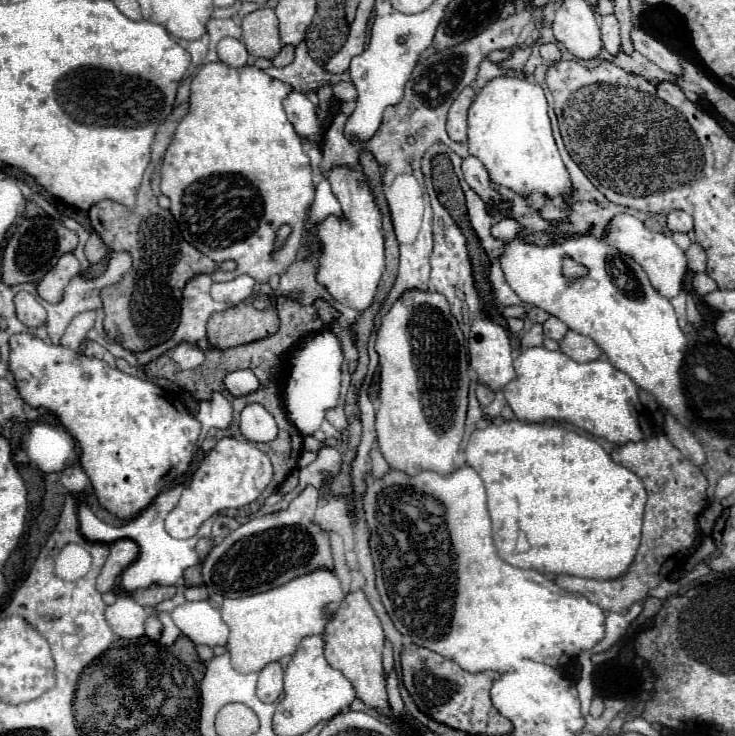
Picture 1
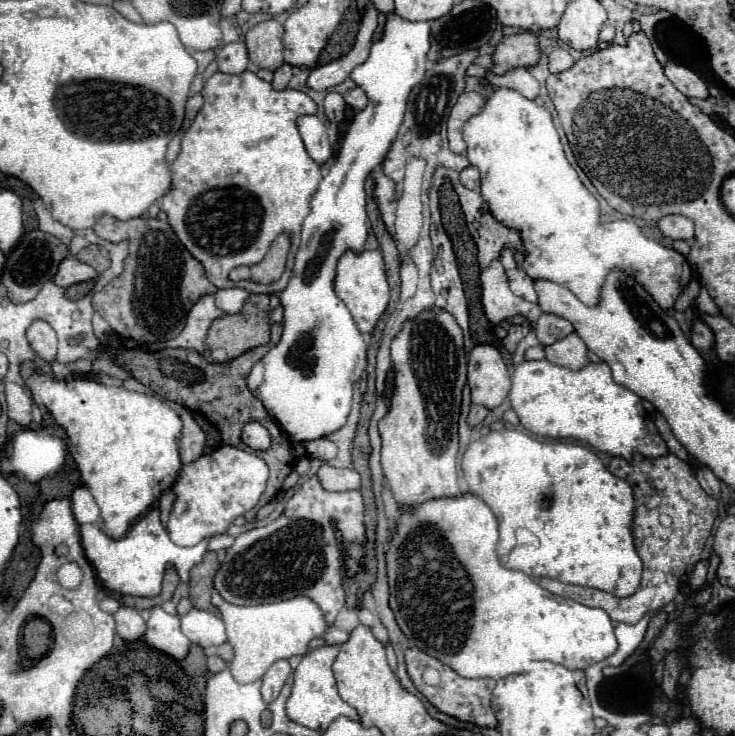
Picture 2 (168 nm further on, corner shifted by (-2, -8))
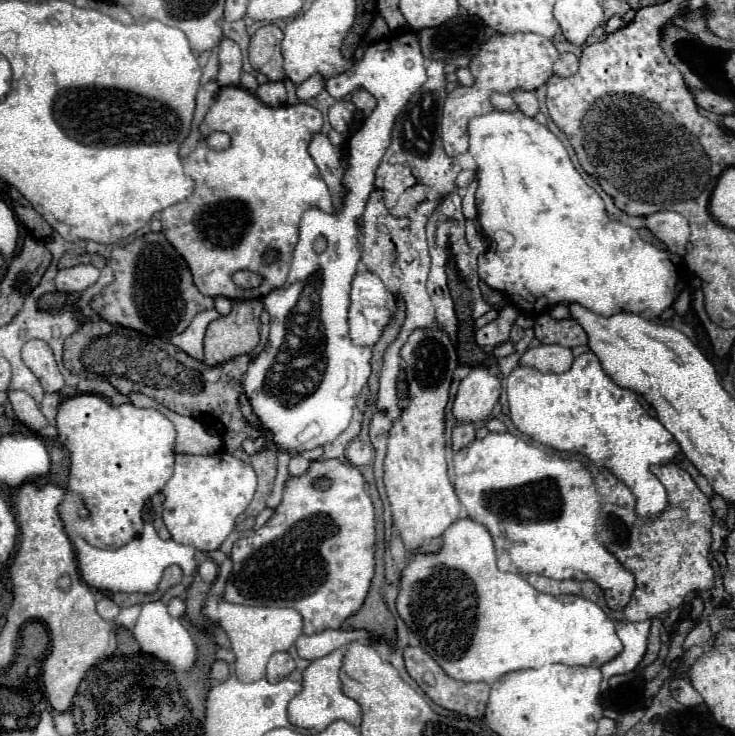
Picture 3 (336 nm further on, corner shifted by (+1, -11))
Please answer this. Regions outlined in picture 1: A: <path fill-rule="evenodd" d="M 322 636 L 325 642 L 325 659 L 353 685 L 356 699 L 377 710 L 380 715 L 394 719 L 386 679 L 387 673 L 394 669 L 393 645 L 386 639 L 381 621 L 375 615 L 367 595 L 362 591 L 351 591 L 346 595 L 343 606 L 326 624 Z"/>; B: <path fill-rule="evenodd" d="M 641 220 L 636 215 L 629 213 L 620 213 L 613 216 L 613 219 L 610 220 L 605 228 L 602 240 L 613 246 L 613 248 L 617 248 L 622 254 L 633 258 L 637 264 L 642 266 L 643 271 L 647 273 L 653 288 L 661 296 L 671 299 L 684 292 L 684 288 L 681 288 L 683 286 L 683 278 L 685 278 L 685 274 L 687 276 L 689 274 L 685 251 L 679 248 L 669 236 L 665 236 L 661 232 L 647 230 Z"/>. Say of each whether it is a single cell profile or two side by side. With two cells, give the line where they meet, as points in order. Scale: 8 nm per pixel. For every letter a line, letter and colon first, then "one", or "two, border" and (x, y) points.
A: two, border (386, 639), (383, 642), (381, 652), (382, 668), (386, 673)
B: one

